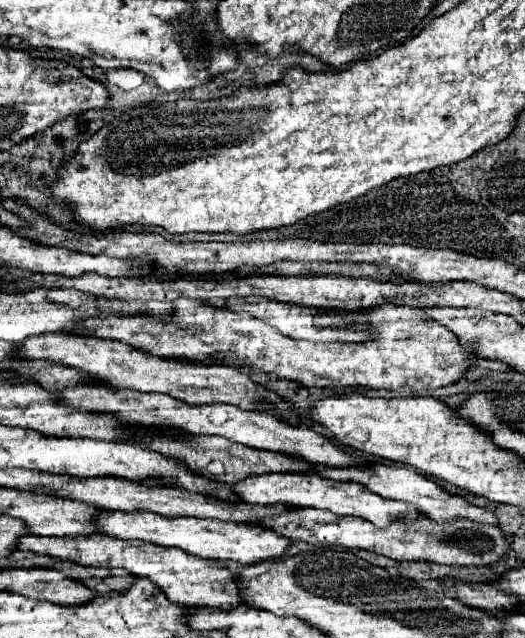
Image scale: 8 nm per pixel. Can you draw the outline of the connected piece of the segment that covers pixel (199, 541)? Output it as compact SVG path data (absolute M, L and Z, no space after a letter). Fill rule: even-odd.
M107 511L107 515L99 519L99 529L101 533L111 537L141 539L161 547L177 547L203 559L237 561L241 565L255 565L261 561L281 559L287 555L293 543L291 539L277 535L275 531L263 527L261 523L225 523L219 519L187 519L187 517L163 519L161 515L147 515L147 513L127 515L123 511Z

